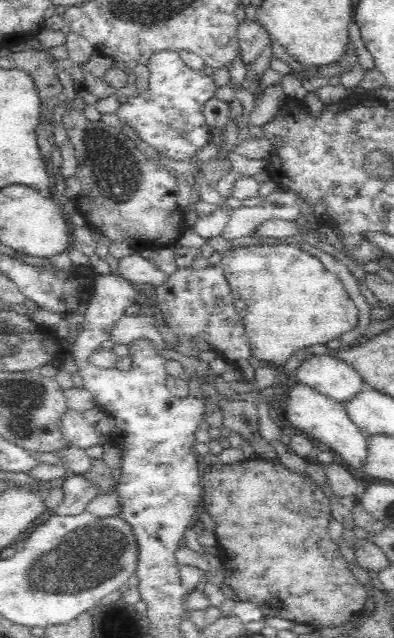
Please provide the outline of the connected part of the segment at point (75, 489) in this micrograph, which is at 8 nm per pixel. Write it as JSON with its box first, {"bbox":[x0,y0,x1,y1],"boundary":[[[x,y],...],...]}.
{"bbox":[49,474,96,516],"boundary":[[[68,474],[62,486],[63,500],[55,508],[49,508],[50,516],[81,514],[89,502],[96,497],[96,488],[82,475]]]}

